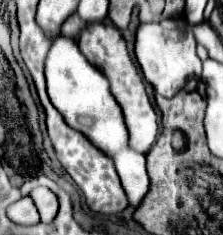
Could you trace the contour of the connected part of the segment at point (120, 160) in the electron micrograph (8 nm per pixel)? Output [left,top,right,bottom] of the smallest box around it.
[46,38,148,206]

